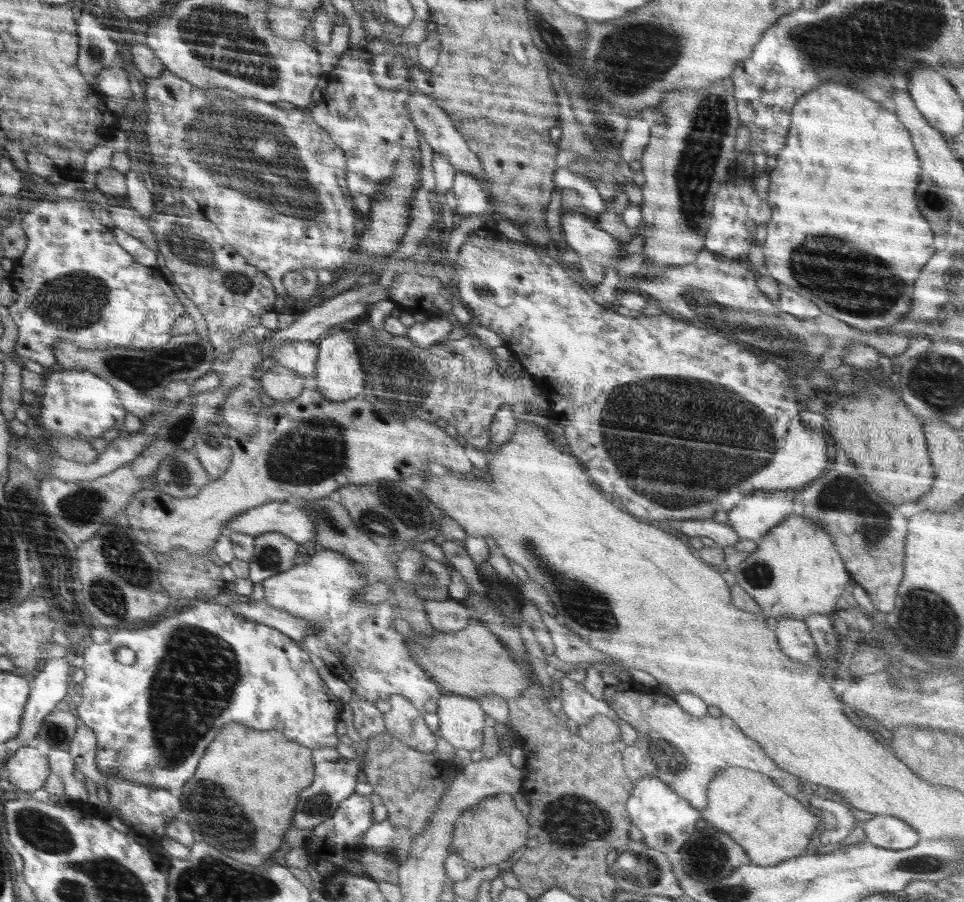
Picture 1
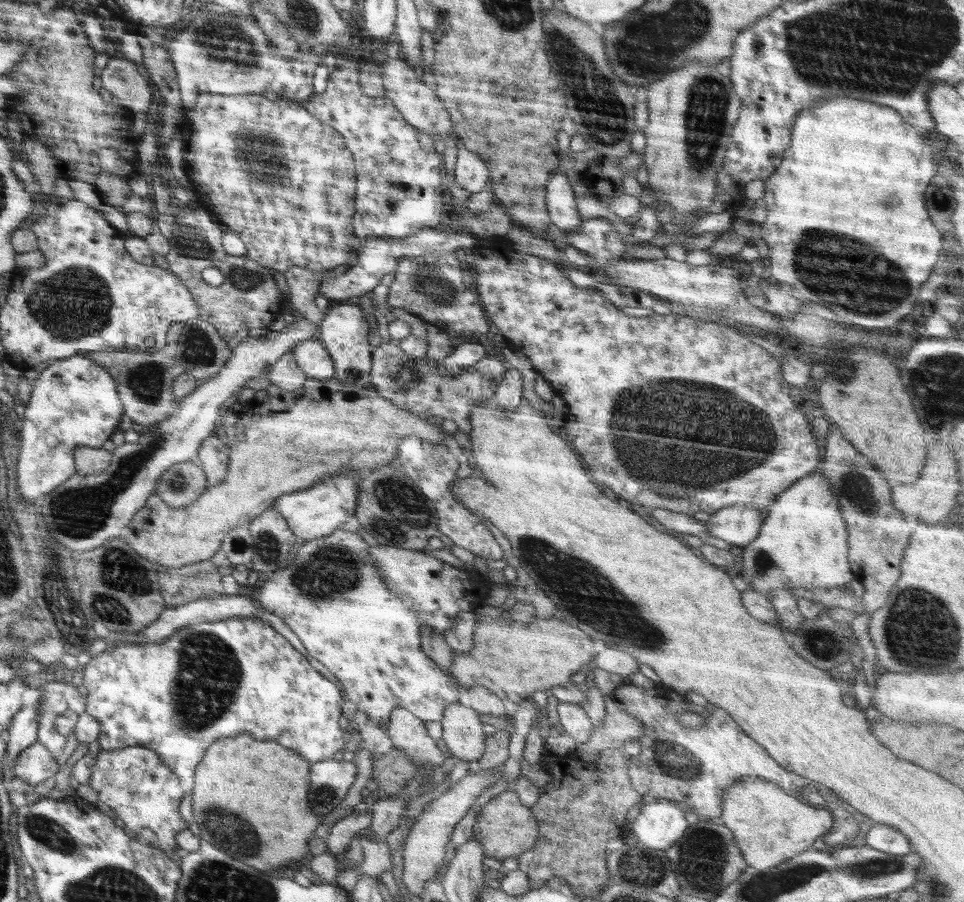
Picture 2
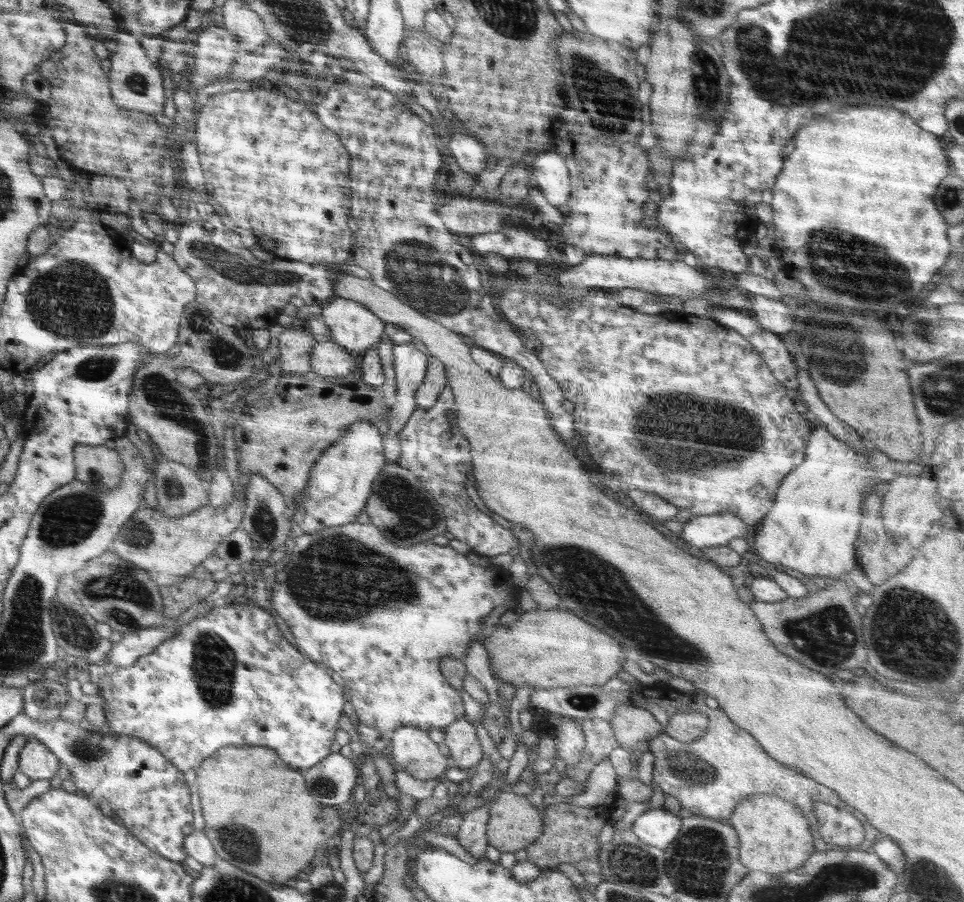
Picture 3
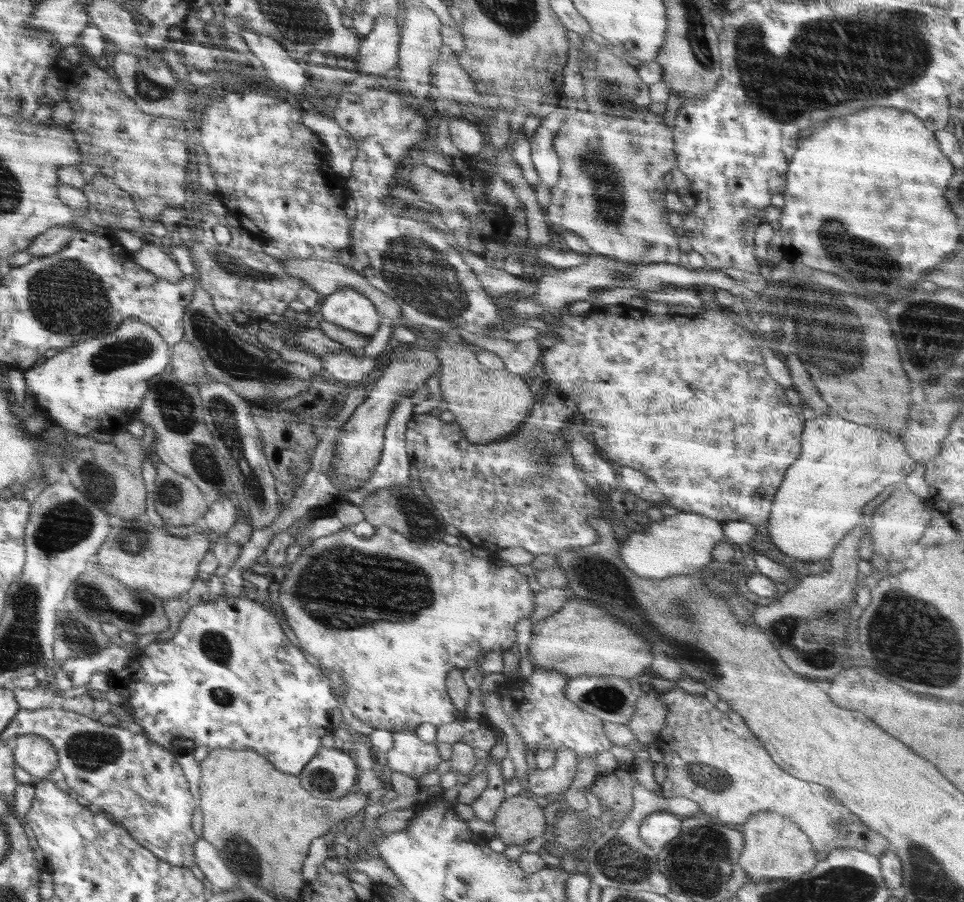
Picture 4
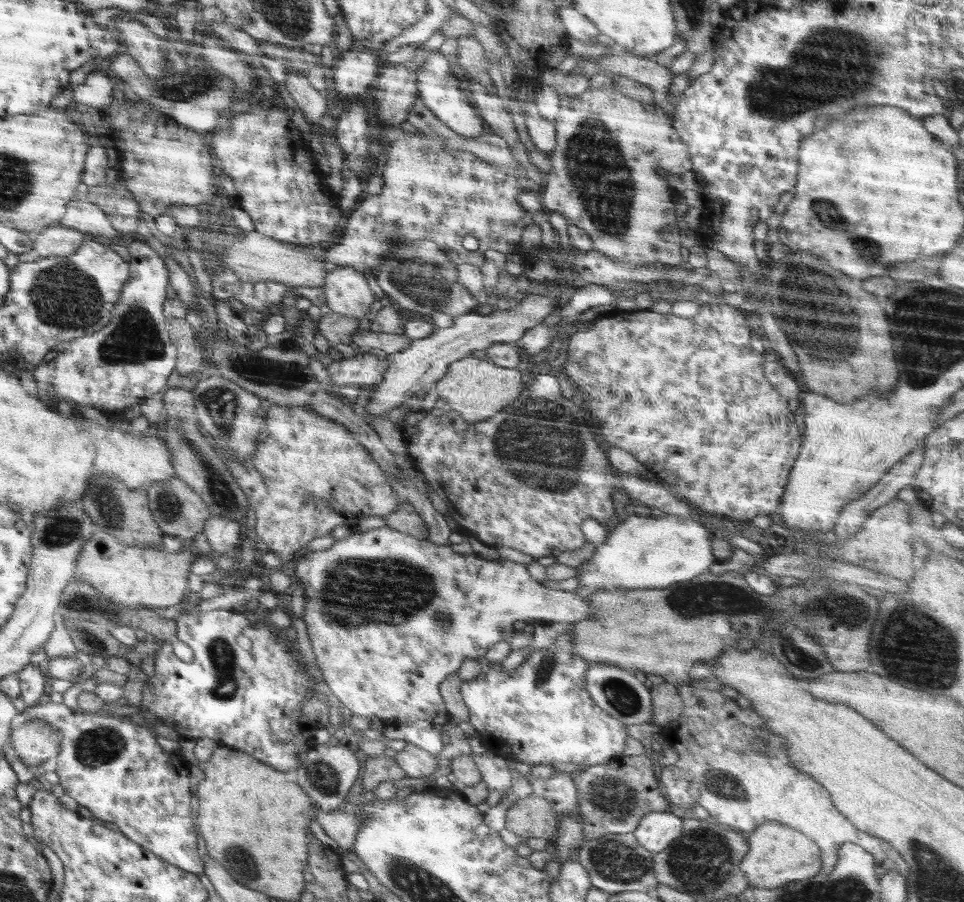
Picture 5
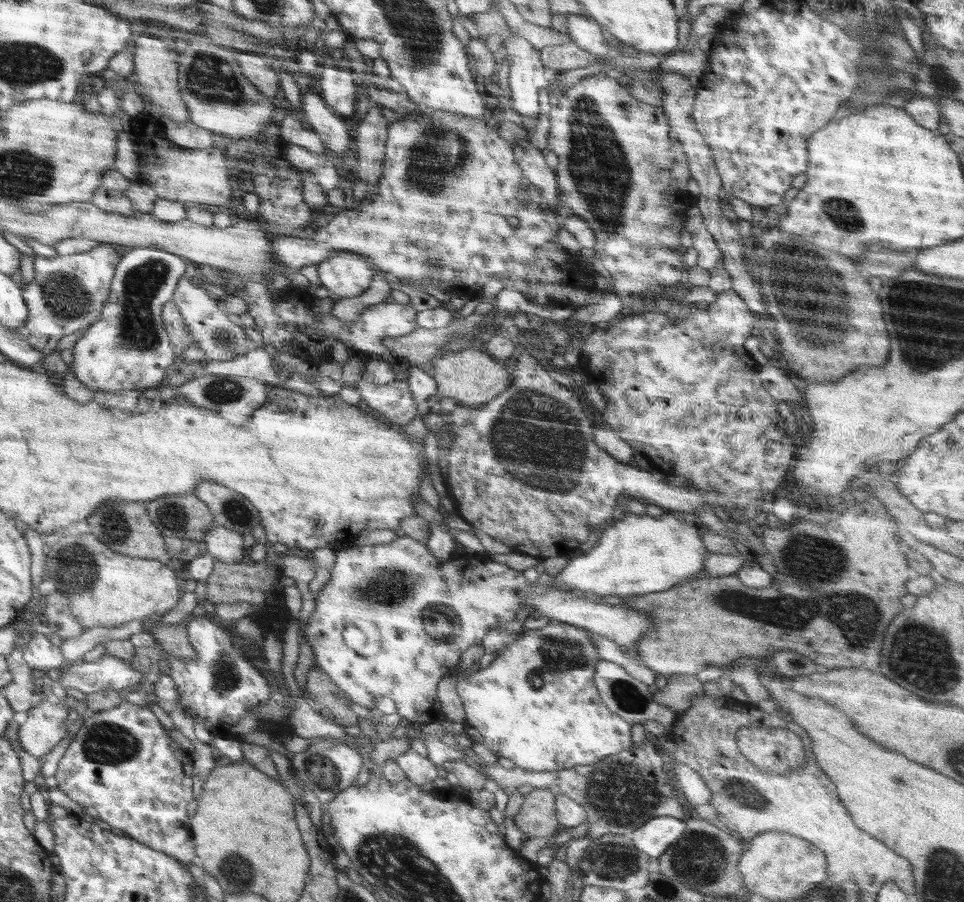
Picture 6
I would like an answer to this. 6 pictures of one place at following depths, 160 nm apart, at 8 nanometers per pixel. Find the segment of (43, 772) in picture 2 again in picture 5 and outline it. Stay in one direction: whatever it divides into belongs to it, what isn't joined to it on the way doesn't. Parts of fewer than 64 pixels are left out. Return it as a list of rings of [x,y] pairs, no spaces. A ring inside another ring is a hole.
[[[28,720],[11,731],[11,746],[26,766],[36,770],[48,758],[58,756],[62,735],[43,720]]]

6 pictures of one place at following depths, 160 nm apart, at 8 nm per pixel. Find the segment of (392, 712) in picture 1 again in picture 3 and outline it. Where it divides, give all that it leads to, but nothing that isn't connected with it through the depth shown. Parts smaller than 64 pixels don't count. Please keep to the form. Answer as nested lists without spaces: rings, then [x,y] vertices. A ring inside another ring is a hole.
[[[404,725],[392,731],[392,751],[387,751],[396,768],[428,782],[443,777],[451,760],[440,753],[438,743],[429,737],[429,731]]]

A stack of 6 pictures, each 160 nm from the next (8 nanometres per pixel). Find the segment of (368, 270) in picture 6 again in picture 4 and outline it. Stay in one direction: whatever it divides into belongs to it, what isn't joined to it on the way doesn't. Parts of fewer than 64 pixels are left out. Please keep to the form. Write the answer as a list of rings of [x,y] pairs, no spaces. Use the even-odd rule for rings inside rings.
[[[343,288],[321,299],[324,321],[333,322],[364,336],[373,336],[382,317],[375,306],[355,288]]]

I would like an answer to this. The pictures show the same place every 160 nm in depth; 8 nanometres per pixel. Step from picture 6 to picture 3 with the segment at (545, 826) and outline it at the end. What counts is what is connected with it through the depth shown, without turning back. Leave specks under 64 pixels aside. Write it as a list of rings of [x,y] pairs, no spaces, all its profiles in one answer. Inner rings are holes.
[[[501,793],[490,804],[487,822],[487,844],[494,846],[500,852],[516,853],[538,840],[543,834],[543,819],[537,808],[528,801],[528,796],[514,793]]]

